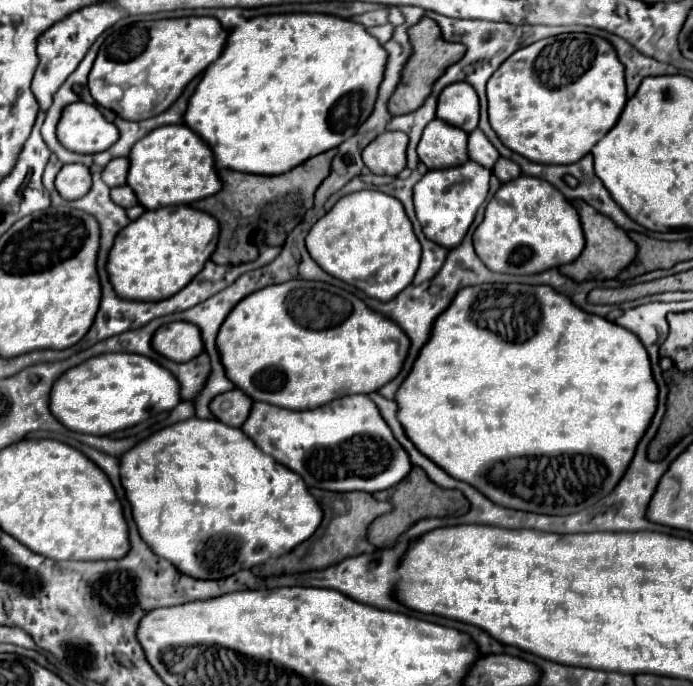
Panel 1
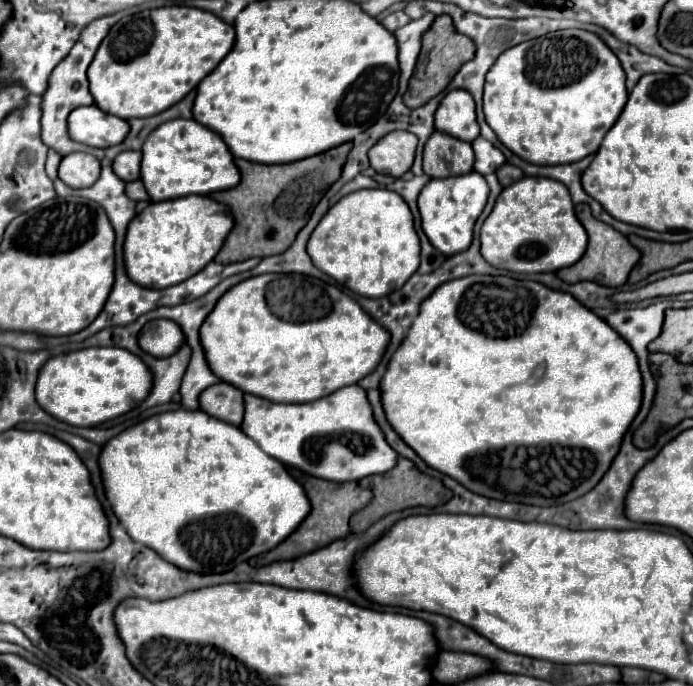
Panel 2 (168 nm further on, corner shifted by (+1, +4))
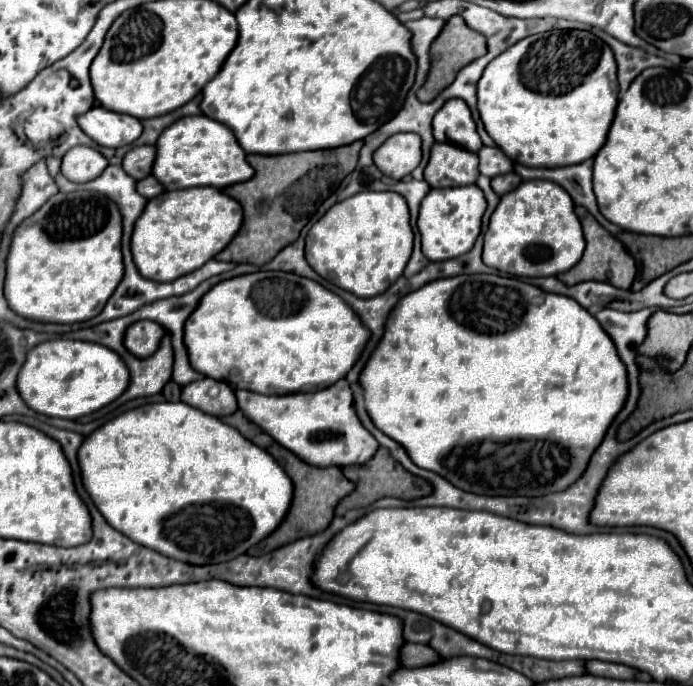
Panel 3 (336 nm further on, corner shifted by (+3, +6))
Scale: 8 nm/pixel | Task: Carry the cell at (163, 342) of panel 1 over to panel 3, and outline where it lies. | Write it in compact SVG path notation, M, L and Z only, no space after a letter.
M142 320L132 324L126 330L124 346L138 358L148 358L160 348L160 340L164 336L164 328L158 326L158 322Z

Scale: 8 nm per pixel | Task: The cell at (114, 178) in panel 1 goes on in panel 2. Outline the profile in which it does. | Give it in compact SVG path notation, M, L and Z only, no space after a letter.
M122 152L114 160L114 172L124 182L138 180L140 178L140 162L142 162L142 152Z

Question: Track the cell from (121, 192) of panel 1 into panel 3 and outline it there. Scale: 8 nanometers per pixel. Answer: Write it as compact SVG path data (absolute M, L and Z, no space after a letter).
M148 176L148 178L136 182L136 190L138 190L144 198L154 198L154 196L158 196L164 188L162 188L162 184L160 184L154 176Z

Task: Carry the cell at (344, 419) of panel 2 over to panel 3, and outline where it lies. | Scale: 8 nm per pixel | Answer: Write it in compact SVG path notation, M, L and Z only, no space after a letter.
M338 380L326 390L312 394L288 394L288 396L262 396L248 390L236 390L238 408L248 420L270 434L280 446L294 452L310 466L350 466L368 462L376 450L376 438L362 426L356 408L354 394L348 380Z

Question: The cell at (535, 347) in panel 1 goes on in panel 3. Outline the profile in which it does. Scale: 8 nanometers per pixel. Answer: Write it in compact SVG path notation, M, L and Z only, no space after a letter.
M496 274L440 278L428 282L416 292L406 294L406 298L402 298L402 302L398 302L398 306L394 308L394 314L390 314L390 322L386 324L386 334L382 336L382 342L378 344L360 374L360 386L364 390L368 414L374 420L376 428L400 442L414 464L442 474L460 490L486 496L546 496L570 488L586 472L592 454L602 444L606 430L624 408L624 402L628 398L626 366L620 360L614 342L610 340L610 336L606 336L606 330L586 308L578 306L578 302L562 294L544 292L538 286L522 282L518 278Z

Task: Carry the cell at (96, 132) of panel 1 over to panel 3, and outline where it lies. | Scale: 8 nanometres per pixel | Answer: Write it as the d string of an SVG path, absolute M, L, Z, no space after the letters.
M94 106L92 110L80 114L78 126L86 130L86 134L94 142L108 148L132 144L142 132L142 124L138 118L110 112L110 110L104 110L102 106Z

